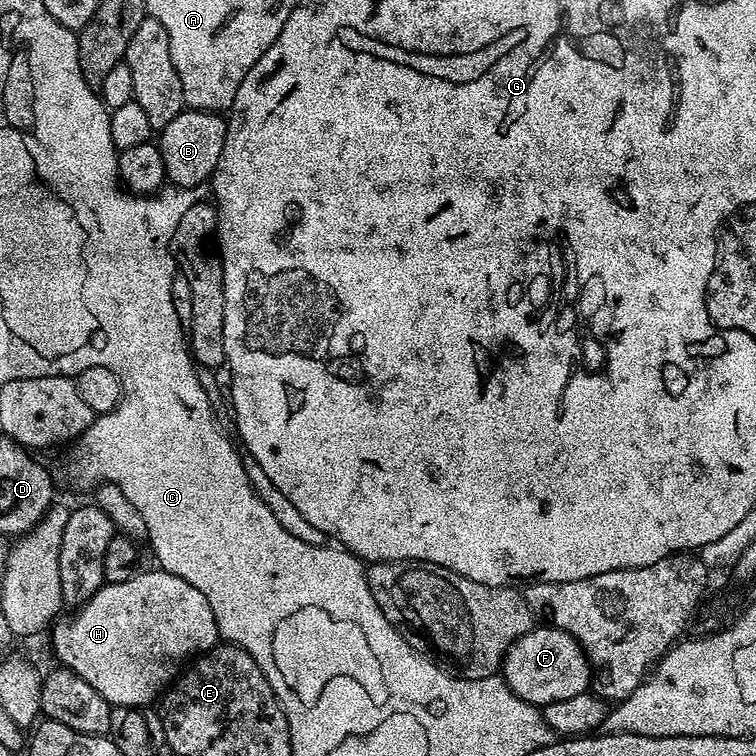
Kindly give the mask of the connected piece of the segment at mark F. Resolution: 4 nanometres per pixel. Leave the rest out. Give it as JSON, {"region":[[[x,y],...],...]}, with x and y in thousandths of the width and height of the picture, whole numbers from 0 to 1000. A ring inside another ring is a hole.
{"region":[[[706,828],[690,839],[690,844],[675,854],[664,880],[667,901],[677,917],[710,934],[743,929],[743,923],[759,923],[759,918],[779,914],[786,893],[778,866],[759,843],[742,831],[720,829]]]}

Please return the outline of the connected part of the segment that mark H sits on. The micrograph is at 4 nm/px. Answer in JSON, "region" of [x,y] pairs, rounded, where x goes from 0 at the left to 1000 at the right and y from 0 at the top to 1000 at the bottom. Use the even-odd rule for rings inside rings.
{"region":[[[204,751],[201,757],[184,755],[177,762],[159,771],[139,771],[130,782],[116,792],[115,798],[107,800],[106,810],[98,817],[90,820],[87,815],[81,816],[69,829],[69,854],[83,882],[94,885],[95,889],[103,892],[104,896],[114,898],[124,913],[130,913],[135,918],[139,927],[149,935],[192,935],[200,933],[217,914],[218,910],[237,893],[242,885],[241,878],[245,878],[255,868],[266,866],[275,862],[276,858],[284,856],[290,848],[290,836],[287,833],[287,823],[283,819],[283,812],[279,808],[276,796],[269,790],[261,779],[246,770],[245,766],[235,765],[234,761],[228,761],[218,757],[213,751]]]}

